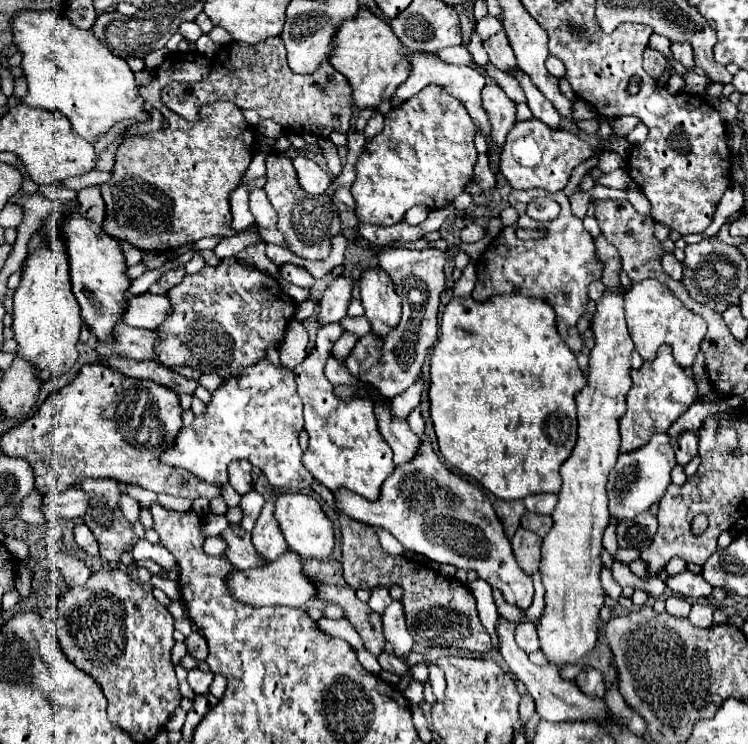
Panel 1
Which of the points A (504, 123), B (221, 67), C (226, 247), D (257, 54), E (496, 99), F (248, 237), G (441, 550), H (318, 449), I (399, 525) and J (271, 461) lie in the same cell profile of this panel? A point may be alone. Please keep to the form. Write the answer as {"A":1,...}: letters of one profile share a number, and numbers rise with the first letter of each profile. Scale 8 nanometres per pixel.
{"A":1,"B":2,"C":3,"D":2,"E":1,"F":3,"G":4,"H":5,"I":4,"J":6}

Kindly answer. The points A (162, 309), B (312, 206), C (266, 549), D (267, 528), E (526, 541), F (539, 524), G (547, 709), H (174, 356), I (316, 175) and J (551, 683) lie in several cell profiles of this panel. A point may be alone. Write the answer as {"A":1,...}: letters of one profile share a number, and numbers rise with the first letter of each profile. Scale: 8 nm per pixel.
{"A":1,"B":2,"C":3,"D":3,"E":4,"F":5,"G":6,"H":7,"I":8,"J":6}

